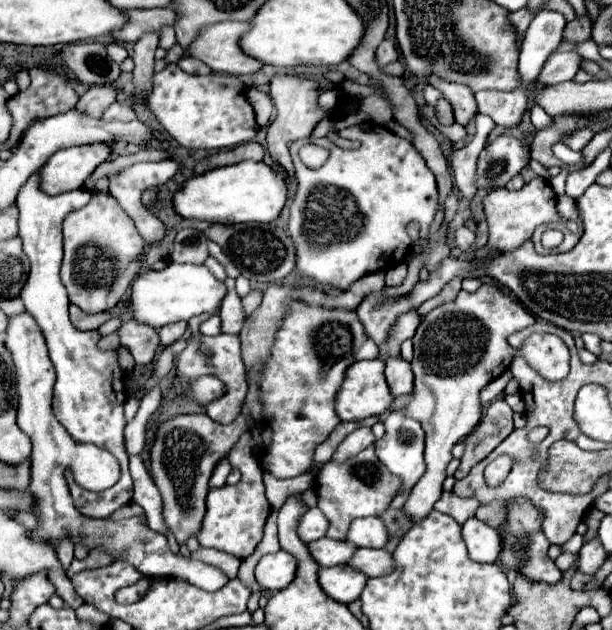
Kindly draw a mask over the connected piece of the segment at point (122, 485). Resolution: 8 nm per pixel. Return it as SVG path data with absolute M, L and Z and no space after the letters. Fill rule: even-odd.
M38 172L20 188L16 206L18 206L18 226L20 238L24 242L24 252L30 258L30 274L20 292L20 298L26 310L36 318L38 326L44 332L50 360L56 368L56 386L52 410L58 422L66 428L66 432L76 442L96 444L106 448L120 462L122 476L110 488L102 492L88 492L74 482L72 472L66 472L66 482L70 486L74 506L84 516L100 516L110 518L118 508L132 500L132 478L128 472L128 454L124 446L124 402L128 398L126 392L126 372L118 366L116 352L102 352L96 348L98 332L80 332L68 320L68 294L60 282L60 262L62 262L62 222L70 212L84 208L92 198L88 190L72 190L58 196L48 196L38 188Z

